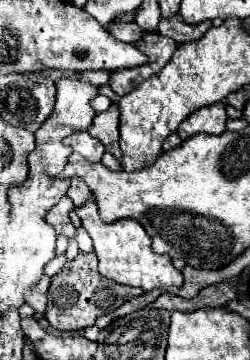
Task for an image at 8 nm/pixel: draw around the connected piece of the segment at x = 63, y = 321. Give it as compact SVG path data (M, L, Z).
M79 253L73 261L67 261L65 267L53 275L51 287L47 293L47 309L45 317L47 321L59 329L59 331L79 331L95 323L97 317L115 311L121 307L125 301L141 295L145 291L137 287L127 287L127 285L117 285L109 281L107 277L101 277L97 271L97 257L95 253Z

